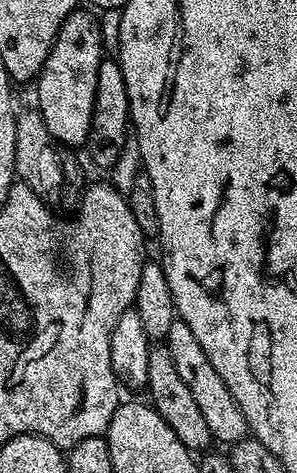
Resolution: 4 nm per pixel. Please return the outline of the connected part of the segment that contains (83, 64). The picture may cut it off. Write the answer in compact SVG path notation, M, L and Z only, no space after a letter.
M64 26L57 34L53 42L53 50L49 50L49 58L45 58L45 66L39 72L37 85L39 84L39 104L37 111L43 115L45 126L49 126L49 134L55 139L56 145L64 149L86 145L87 134L91 126L91 115L95 105L95 83L97 82L97 70L99 63L105 59L103 38L98 27L71 28Z

